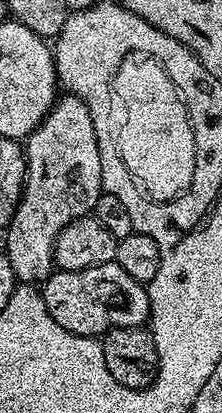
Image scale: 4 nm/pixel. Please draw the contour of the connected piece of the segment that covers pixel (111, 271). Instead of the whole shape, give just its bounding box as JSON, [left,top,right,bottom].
[40,262,150,338]

